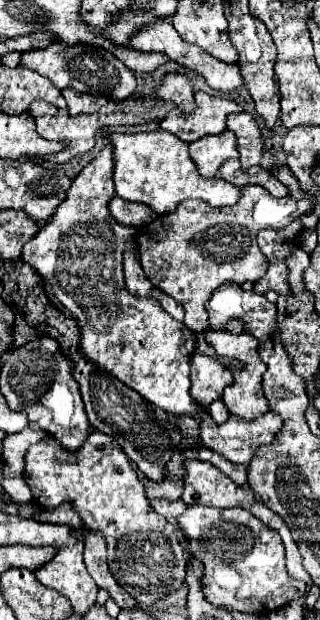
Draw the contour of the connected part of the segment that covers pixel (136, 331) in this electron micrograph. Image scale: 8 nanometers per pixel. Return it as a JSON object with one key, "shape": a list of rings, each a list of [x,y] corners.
{"shape":[[[108,144],[74,178],[52,220],[30,242],[26,242],[22,260],[38,270],[38,274],[52,286],[54,296],[76,318],[80,326],[80,350],[88,360],[110,370],[110,374],[154,406],[174,416],[188,414],[200,424],[202,444],[234,464],[246,464],[254,446],[274,439],[282,428],[282,419],[274,418],[274,414],[264,414],[246,422],[230,416],[226,422],[216,424],[204,406],[198,410],[190,396],[190,358],[196,342],[194,332],[184,332],[184,324],[168,316],[156,300],[140,300],[126,290],[122,252],[134,230],[118,226],[106,210],[106,202],[114,196],[112,174],[114,154]]]}

